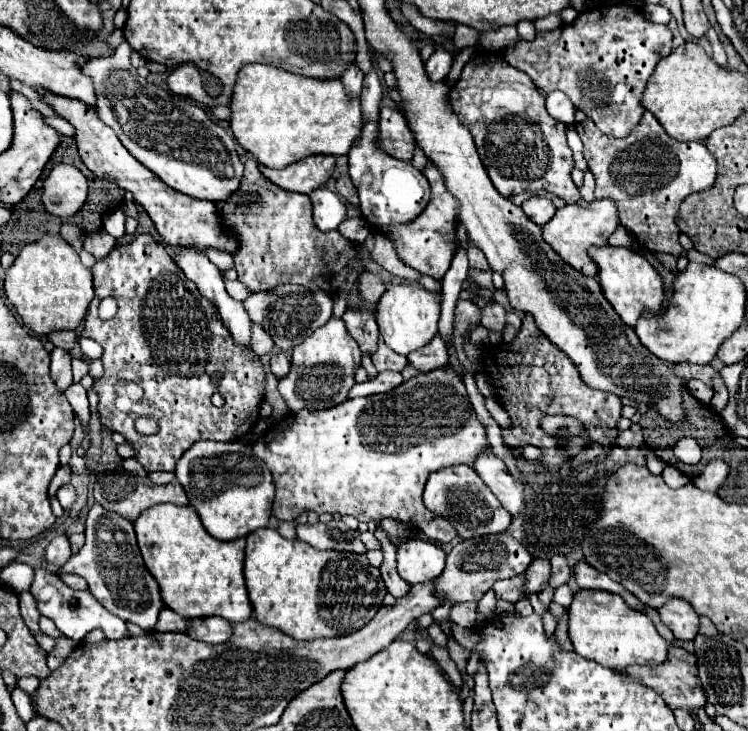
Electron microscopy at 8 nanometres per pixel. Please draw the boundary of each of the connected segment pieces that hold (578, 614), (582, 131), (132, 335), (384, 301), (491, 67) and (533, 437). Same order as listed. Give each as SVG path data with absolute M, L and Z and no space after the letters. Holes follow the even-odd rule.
M577 590L567 610L569 638L575 652L611 670L623 670L633 664L663 664L669 644L659 636L647 614L631 610L619 594L605 590Z
M645 112L641 122L637 124L635 130L631 130L629 136L625 138L613 138L607 134L601 134L597 130L597 126L591 122L591 118L585 118L581 124L575 126L581 142L583 142L583 156L587 160L587 164L591 166L591 172L595 176L595 198L603 200L609 198L617 204L619 210L619 220L623 222L621 226L625 226L631 234L635 234L635 238L651 252L667 252L673 256L681 256L683 248L679 244L679 228L675 226L675 214L679 212L679 204L683 202L685 196L689 196L691 192L699 192L699 190L707 190L711 188L711 184L717 178L717 166L715 166L715 158L711 156L711 152L705 148L705 144L701 142L679 142L675 138L671 138L663 126L655 120L653 114Z
M139 234L131 244L115 248L109 256L95 262L93 266L95 278L95 298L89 306L89 314L85 318L83 336L99 342L103 346L103 378L93 386L99 394L99 420L105 428L119 432L125 440L137 450L137 460L143 464L147 472L165 470L173 472L177 460L183 456L199 440L217 440L217 442L233 442L241 440L259 420L259 402L263 400L263 380L265 368L261 360L257 360L251 352L241 346L235 346L231 332L221 322L217 308L199 294L197 286L175 266L167 250L149 234ZM113 296L119 302L119 312L111 320L101 320L97 314L97 306L103 298ZM219 372L221 380L213 384L213 374ZM125 382L137 382L143 386L145 396L139 402L131 402L121 390ZM219 392L225 400L221 408L211 404L211 396ZM139 416L151 416L159 422L159 434L141 436L135 430L135 420Z
M397 284L391 286L377 304L377 326L383 342L397 354L407 356L413 350L425 346L437 332L437 322L441 314L441 296L429 292L415 284Z
M477 54L465 64L461 78L453 86L455 88L449 94L451 108L457 114L459 122L469 128L469 132L475 140L477 152L481 156L481 162L491 178L491 182L499 190L499 194L509 198L513 194L521 194L527 190L547 190L547 192L563 198L567 204L579 202L579 198L581 198L579 190L571 180L571 170L575 168L575 162L573 162L573 154L567 144L567 138L565 138L567 126L553 120L547 114L545 98L533 86L533 80L527 74L509 66L505 62L503 54Z
M527 314L523 324L513 338L511 344L495 344L481 346L481 372L489 376L489 382L495 390L497 402L507 410L511 418L511 428L503 432L505 446L513 450L521 450L531 444L543 450L555 448L557 452L543 452L539 460L549 472L559 472L561 466L571 458L564 449L567 442L551 438L543 430L537 430L537 424L545 414L563 414L579 420L589 437L588 445L615 442L617 438L617 420L621 418L621 400L615 394L603 394L599 390L591 390L579 378L575 364L555 346L551 344L541 330L535 326L535 320ZM507 356L507 360L505 360Z

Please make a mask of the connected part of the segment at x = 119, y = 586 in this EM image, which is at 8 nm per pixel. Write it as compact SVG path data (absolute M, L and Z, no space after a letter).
M99 504L89 510L89 516L85 520L83 548L65 562L61 572L83 576L87 580L89 592L95 596L97 602L103 604L103 608L107 608L111 614L119 616L125 622L141 626L147 632L153 630L159 610L165 606L159 598L159 586L145 568L145 562L137 548L133 522L117 512L105 510Z

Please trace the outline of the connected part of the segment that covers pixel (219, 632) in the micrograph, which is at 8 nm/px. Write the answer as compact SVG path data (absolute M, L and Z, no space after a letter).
M219 616L189 618L187 634L191 634L191 638L207 642L207 644L221 644L227 638L231 638L231 624Z

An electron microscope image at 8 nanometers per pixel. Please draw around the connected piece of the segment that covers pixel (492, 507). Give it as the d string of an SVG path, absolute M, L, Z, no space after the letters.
M457 464L433 472L425 484L423 502L427 510L435 512L441 518L447 518L461 540L481 538L487 534L499 534L507 530L507 510L499 504L495 494L487 490L487 484L471 466Z

